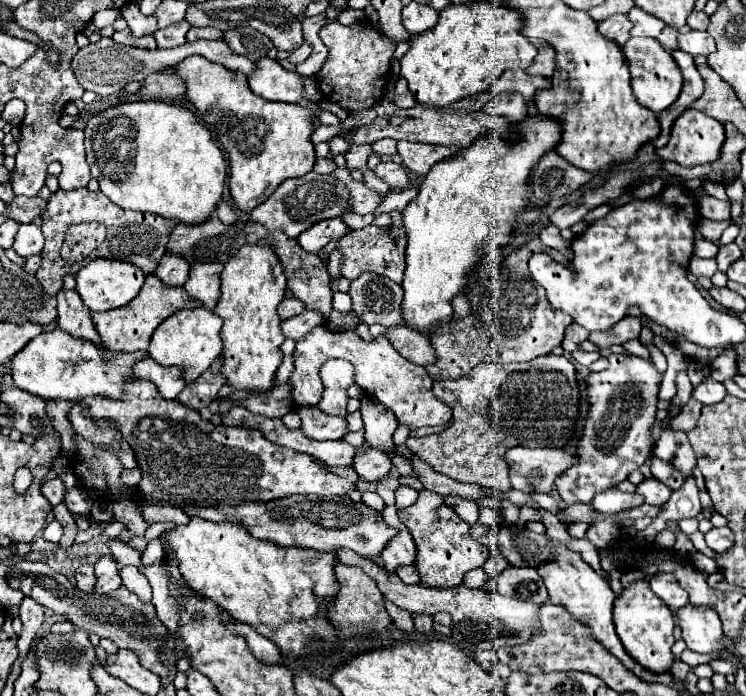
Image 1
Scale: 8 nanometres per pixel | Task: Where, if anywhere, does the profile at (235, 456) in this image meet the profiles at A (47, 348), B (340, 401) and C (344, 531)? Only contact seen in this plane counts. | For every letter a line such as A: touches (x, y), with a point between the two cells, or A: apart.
A: touches (110, 397)
B: apart
C: touches (264, 501)

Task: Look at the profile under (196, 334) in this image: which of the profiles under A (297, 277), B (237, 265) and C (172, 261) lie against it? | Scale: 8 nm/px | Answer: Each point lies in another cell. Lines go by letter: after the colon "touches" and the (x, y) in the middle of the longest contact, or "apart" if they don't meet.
A: apart
B: touches (220, 330)
C: apart

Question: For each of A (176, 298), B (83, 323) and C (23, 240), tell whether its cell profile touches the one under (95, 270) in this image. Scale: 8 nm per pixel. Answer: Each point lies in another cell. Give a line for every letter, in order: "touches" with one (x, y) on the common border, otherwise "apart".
A: touches (123, 304)
B: touches (82, 300)
C: apart

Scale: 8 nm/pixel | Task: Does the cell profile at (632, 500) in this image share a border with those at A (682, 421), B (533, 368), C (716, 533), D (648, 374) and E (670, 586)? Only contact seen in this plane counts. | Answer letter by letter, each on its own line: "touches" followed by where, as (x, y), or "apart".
A: apart
B: apart
C: apart
D: touches (602, 492)
E: apart

